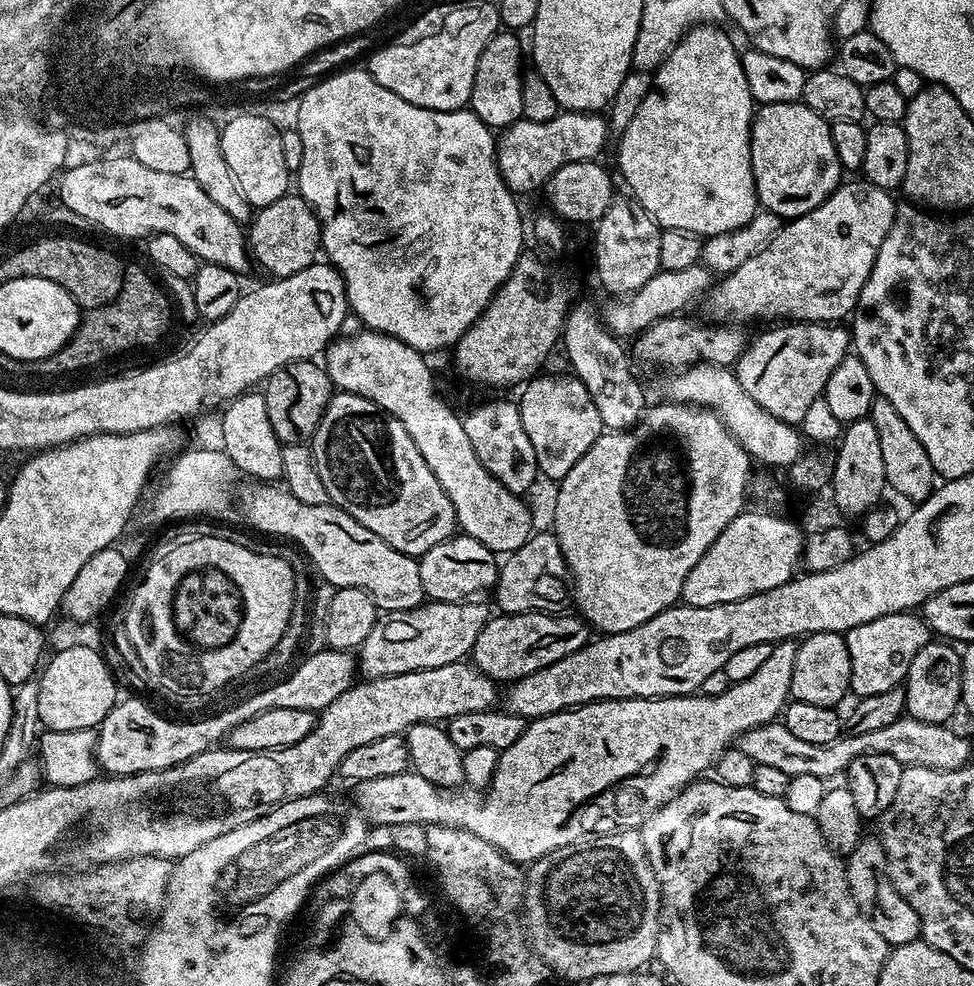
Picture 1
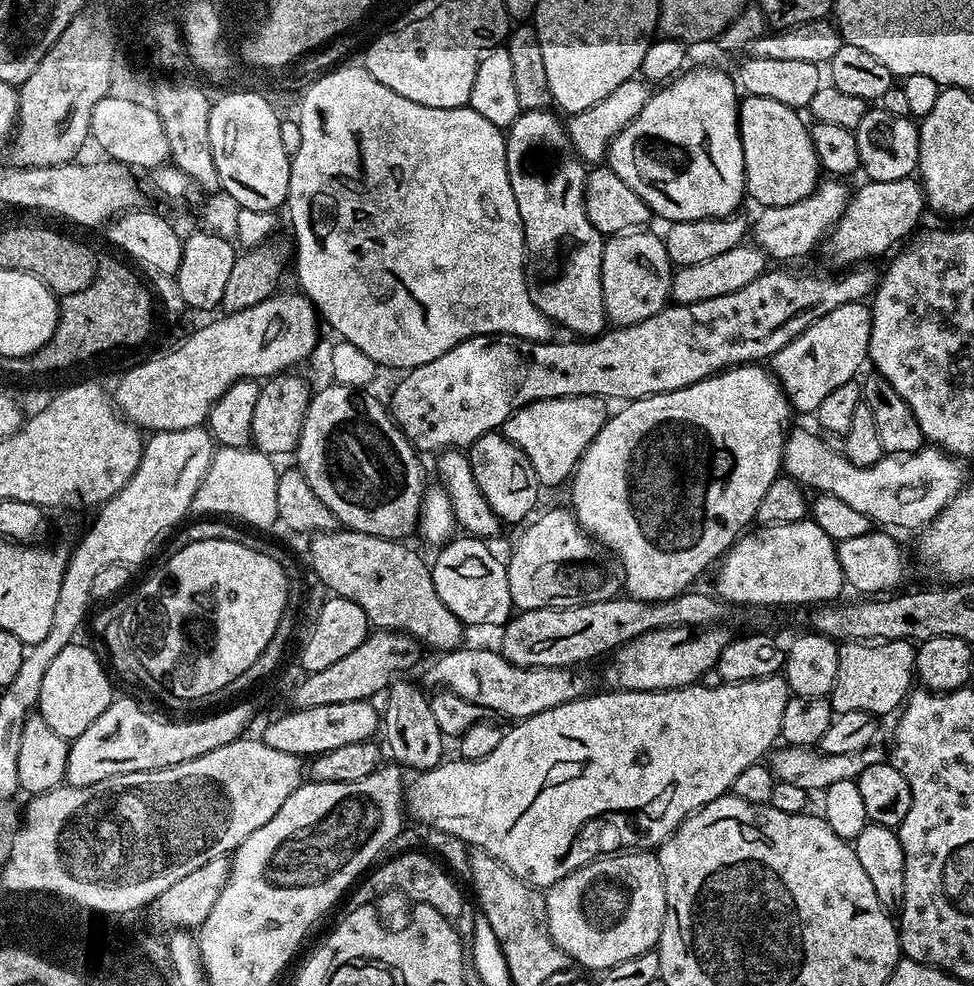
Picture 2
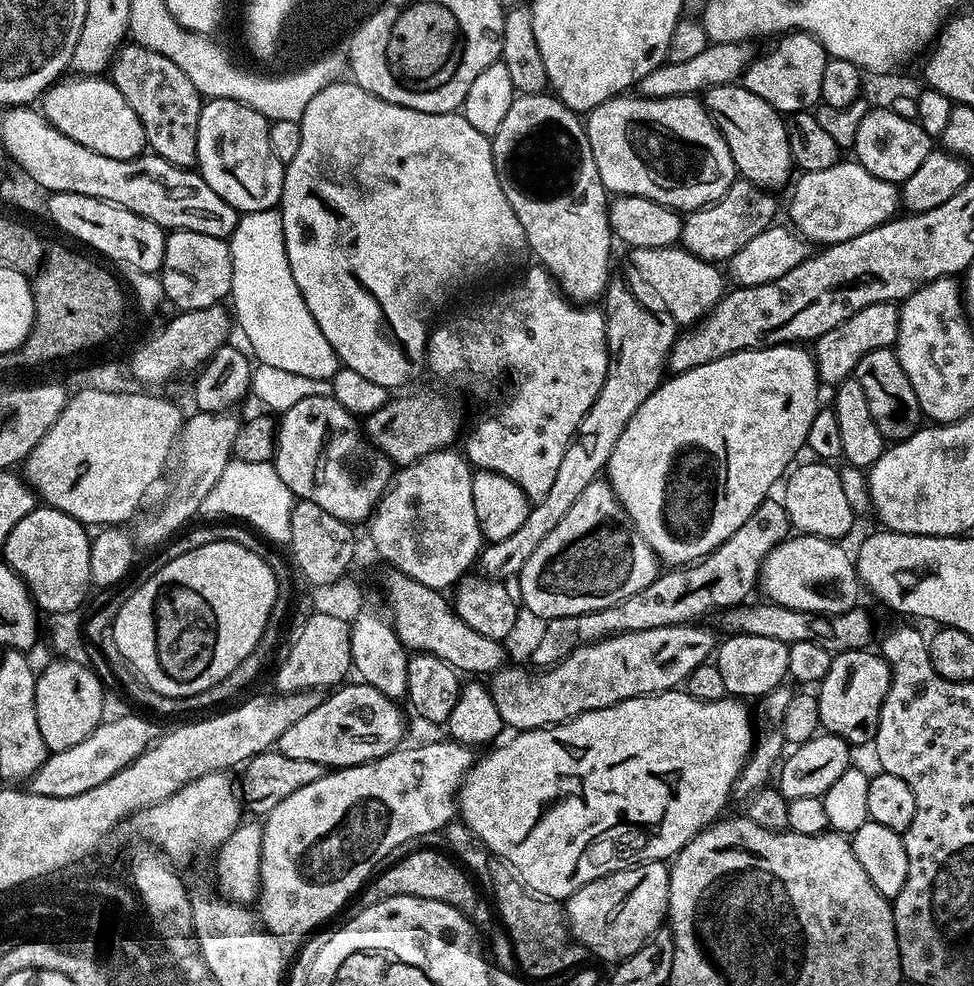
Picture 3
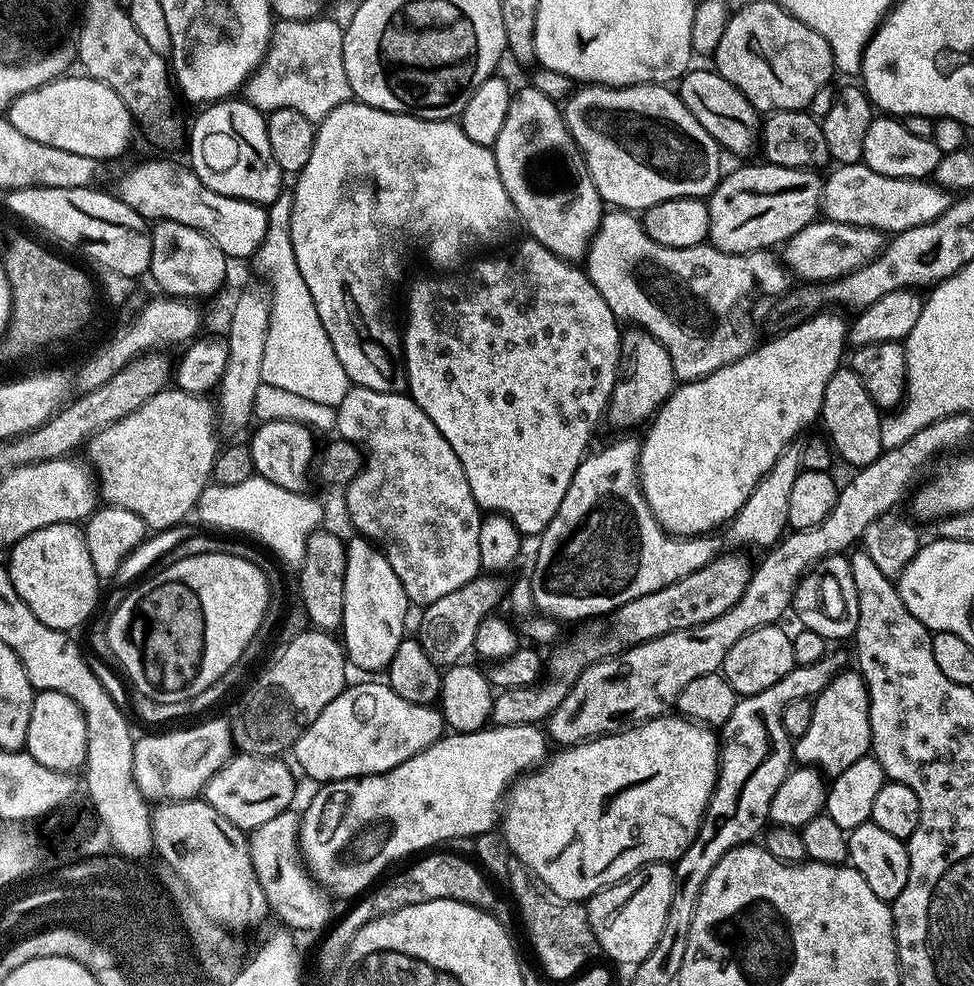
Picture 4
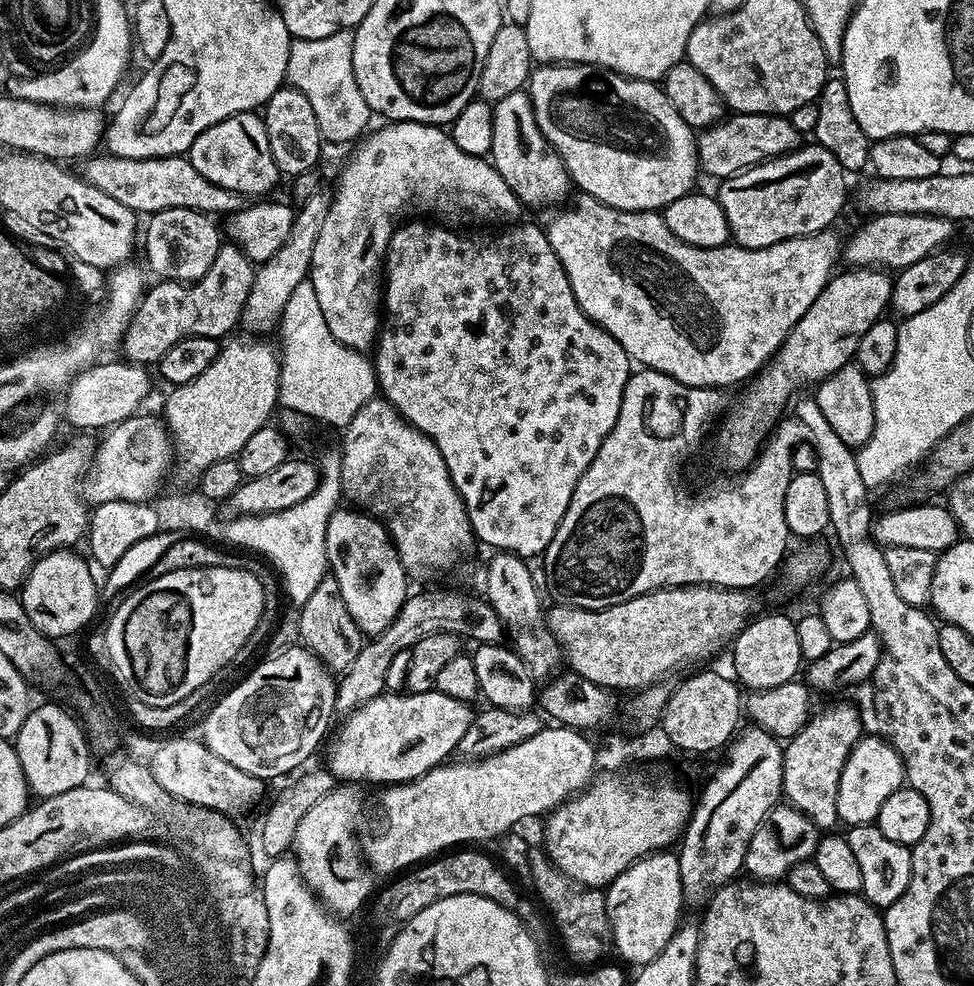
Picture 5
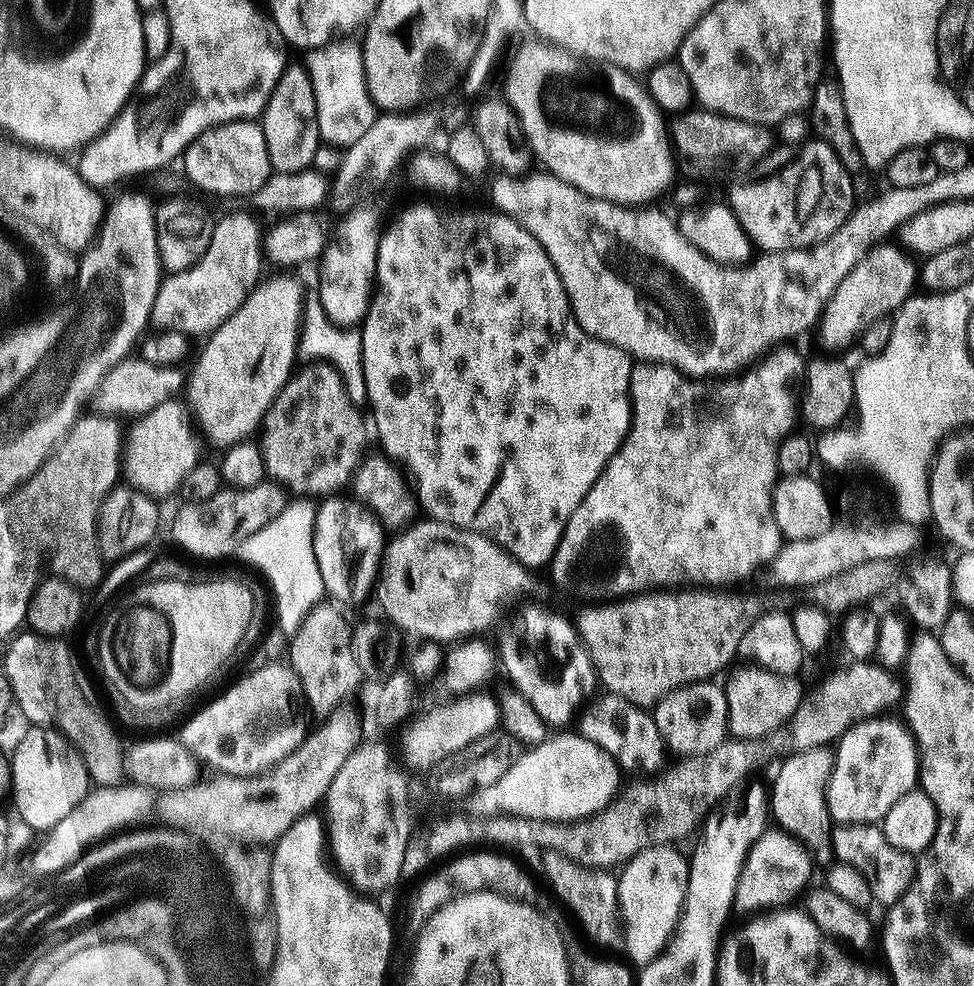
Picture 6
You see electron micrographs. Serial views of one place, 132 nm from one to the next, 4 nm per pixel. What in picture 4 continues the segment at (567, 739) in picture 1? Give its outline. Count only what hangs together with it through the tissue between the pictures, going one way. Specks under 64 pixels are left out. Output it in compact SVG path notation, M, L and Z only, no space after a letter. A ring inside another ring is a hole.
M665 714L662 716L656 716L652 720L646 720L643 724L634 724L631 728L626 728L622 732L611 732L609 736L596 736L593 740L584 740L581 744L570 744L564 747L561 747L559 750L553 751L551 755L545 759L544 763L540 765L539 768L519 777L509 787L506 793L506 803L502 808L502 833L505 838L505 841L508 843L509 850L511 855L515 857L519 863L525 864L528 867L529 872L544 885L548 891L553 892L558 898L563 900L575 900L577 902L587 901L588 897L593 896L596 892L601 892L603 888L608 888L611 884L616 884L620 880L627 880L630 874L634 874L638 871L644 864L658 864L661 862L675 862L680 859L685 850L694 842L694 838L698 834L700 829L700 824L704 820L704 811L706 806L710 802L712 797L712 791L716 785L716 774L720 770L720 745L718 743L718 736L711 727L697 724L695 720L688 720L685 716L679 714Z

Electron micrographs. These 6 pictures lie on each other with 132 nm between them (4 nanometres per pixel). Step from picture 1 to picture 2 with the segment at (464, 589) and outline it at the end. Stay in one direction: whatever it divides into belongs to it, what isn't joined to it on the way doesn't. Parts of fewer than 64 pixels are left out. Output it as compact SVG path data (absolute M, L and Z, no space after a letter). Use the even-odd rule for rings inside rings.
M467 534L457 535L448 540L439 549L436 561L430 567L434 578L434 590L438 590L438 598L446 602L446 606L460 619L461 624L497 624L508 623L514 612L510 598L510 582L508 566L487 548L483 539Z

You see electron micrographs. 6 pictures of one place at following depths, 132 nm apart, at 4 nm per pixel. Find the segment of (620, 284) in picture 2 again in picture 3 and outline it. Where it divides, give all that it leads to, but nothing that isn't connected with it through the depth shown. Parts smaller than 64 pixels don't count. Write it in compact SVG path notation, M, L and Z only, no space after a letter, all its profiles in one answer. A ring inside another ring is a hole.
M609 279L608 289L602 297L602 311L606 322L608 339L608 373L594 406L586 410L576 435L562 454L558 475L546 494L546 498L535 501L529 507L526 520L514 534L501 541L485 543L479 552L478 568L485 577L501 582L507 576L519 577L522 566L530 562L530 554L542 546L542 538L566 518L566 510L574 506L582 490L590 486L607 469L610 454L614 454L614 442L618 442L626 422L634 418L634 410L650 398L652 391L662 383L668 368L668 354L678 335L678 325L669 312L647 308L622 281Z

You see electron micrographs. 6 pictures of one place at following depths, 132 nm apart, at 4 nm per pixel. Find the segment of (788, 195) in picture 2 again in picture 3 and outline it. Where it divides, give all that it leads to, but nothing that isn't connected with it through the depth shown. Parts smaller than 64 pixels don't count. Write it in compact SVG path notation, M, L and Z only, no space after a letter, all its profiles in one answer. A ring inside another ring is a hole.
M737 82L708 89L703 93L702 103L718 126L722 138L726 138L726 146L730 146L730 158L734 158L736 171L743 179L765 190L777 190L788 179L793 179L788 126L785 117L777 108L770 106L770 102L758 98L758 94L750 94L743 83Z

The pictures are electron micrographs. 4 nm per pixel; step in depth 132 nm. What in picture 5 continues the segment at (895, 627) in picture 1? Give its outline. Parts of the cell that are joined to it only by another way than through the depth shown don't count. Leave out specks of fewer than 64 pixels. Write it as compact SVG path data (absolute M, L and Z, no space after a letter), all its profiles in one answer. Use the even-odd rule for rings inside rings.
M832 704L809 719L797 736L783 745L783 799L806 814L821 830L832 830L838 824L838 782L852 747L862 738L860 712L852 704Z

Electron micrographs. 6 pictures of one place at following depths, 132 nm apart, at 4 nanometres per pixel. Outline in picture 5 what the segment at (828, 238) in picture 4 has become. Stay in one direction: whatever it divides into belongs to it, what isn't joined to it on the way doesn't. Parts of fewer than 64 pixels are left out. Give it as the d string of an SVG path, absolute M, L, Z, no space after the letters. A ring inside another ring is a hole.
M882 214L872 216L865 228L860 228L852 237L847 237L842 248L845 265L854 268L878 268L899 270L918 262L932 253L941 251L952 236L953 221L941 216L926 214Z

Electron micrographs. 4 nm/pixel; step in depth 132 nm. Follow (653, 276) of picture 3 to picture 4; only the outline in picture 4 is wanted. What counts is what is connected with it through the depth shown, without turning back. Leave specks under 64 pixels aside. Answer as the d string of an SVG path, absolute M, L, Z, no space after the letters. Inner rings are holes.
M608 210L600 217L600 225L598 230L592 236L592 243L588 246L588 255L586 257L586 271L589 278L594 282L594 286L598 290L598 294L602 294L602 298L606 298L606 306L610 306L610 310L615 314L616 319L621 322L631 322L635 327L644 329L649 332L652 337L662 344L666 350L666 354L670 354L670 362L674 366L674 374L677 381L697 380L706 374L714 374L714 370L718 370L722 366L726 366L730 362L738 362L746 354L750 354L758 343L756 337L756 320L752 317L752 303L759 296L772 296L771 298L779 298L789 291L790 273L784 267L781 257L775 251L765 250L763 252L723 252L712 247L711 243L705 242L698 246L690 246L689 248L671 248L670 246L662 246L658 242L654 242L654 238L650 238L646 234L643 223L639 219L636 220L631 211L628 210Z

